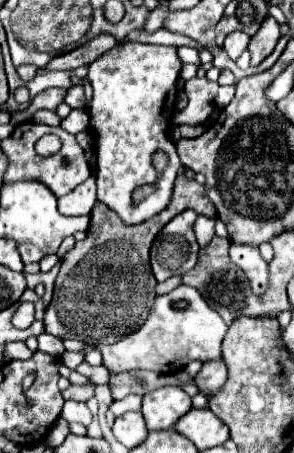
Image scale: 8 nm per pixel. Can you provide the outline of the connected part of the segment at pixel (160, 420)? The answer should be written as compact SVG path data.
M164 386L142 398L148 430L168 430L192 408L190 396L180 386Z

